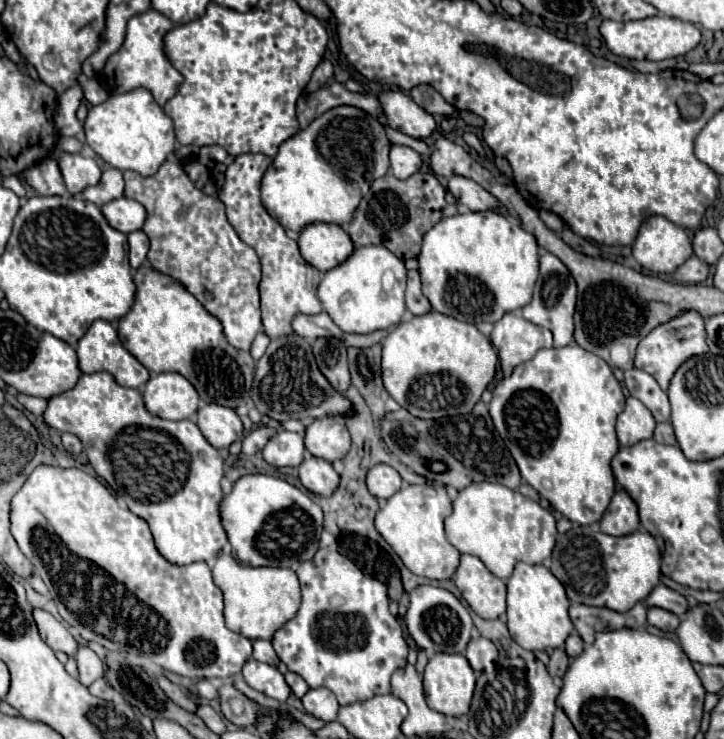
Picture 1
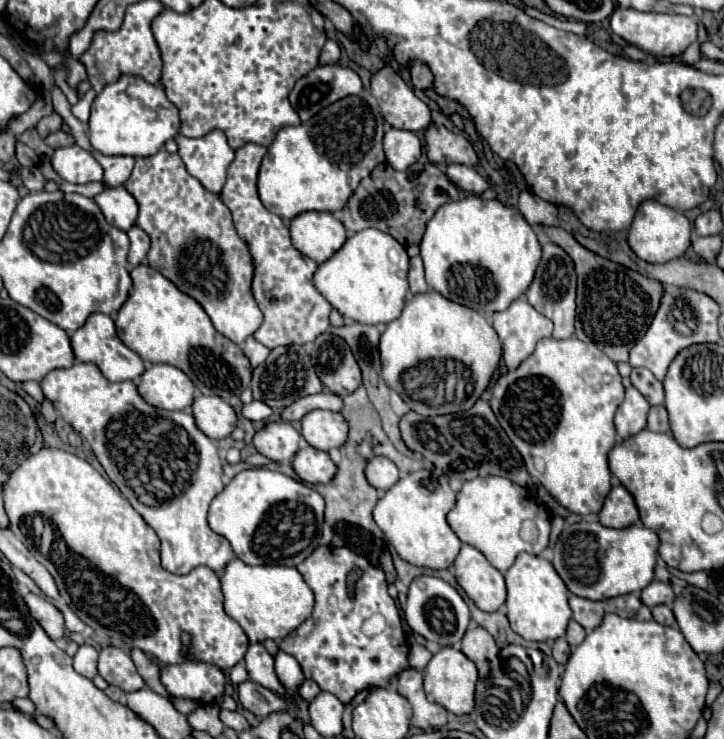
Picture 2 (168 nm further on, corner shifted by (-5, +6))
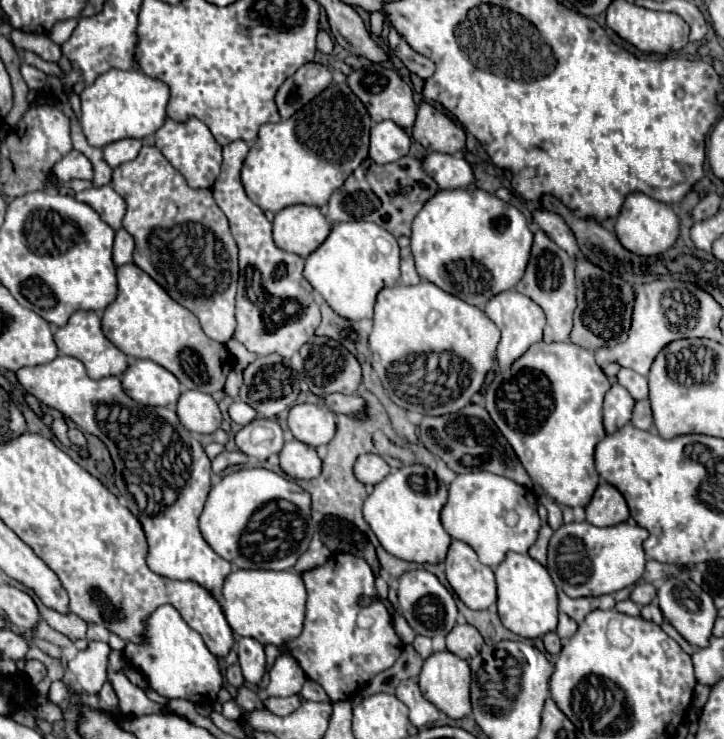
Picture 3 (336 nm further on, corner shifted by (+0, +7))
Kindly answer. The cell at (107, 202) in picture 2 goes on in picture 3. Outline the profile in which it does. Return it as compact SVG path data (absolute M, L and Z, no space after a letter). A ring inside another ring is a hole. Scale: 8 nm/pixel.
M110 184L100 186L100 188L82 190L76 194L76 200L92 206L100 214L100 218L106 224L110 224L114 230L122 228L122 218L126 214L126 202Z

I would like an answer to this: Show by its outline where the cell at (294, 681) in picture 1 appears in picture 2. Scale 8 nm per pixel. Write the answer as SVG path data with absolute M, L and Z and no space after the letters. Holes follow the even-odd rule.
M305 681L303 685L301 685L301 689L299 689L299 695L301 695L301 699L305 699L305 701L311 701L311 699L315 699L315 695L319 695L321 693L321 689L319 689L319 685L315 683L315 681Z

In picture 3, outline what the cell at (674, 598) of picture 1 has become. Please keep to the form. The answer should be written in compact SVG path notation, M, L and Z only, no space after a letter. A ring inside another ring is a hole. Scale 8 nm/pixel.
M648 582L636 584L634 590L632 590L632 594L630 594L630 600L636 602L638 606L650 604L652 600L656 600L656 586L654 584L648 584Z

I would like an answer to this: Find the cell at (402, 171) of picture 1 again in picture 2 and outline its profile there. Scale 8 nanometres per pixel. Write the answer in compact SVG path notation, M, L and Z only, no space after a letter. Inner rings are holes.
M395 127L385 131L383 149L387 163L395 167L395 171L405 171L421 157L421 141L417 139L417 135L413 131L403 131Z

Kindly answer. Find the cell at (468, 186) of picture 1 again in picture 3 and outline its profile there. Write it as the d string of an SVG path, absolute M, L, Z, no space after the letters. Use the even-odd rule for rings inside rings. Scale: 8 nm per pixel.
M432 152L422 160L422 166L438 182L438 186L444 190L468 188L470 184L476 182L470 164L458 156Z

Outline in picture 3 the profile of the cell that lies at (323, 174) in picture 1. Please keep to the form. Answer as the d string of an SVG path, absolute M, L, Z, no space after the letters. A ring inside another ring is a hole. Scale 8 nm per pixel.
M348 84L326 88L294 118L266 124L242 166L242 184L248 198L264 212L280 212L294 204L322 208L330 194L368 158L372 118Z

